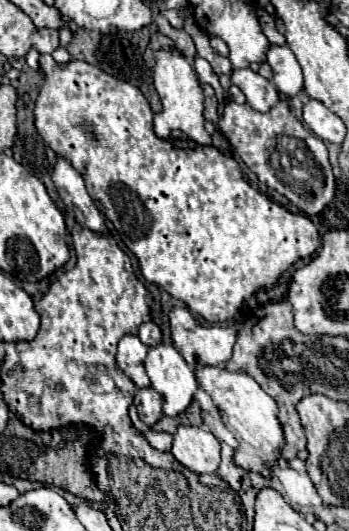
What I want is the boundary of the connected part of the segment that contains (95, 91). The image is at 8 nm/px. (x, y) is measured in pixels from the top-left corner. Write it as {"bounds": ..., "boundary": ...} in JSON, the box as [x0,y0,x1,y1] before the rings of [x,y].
{"bounds":[34,54,320,322],"boundary":[[[42,54],[40,56],[40,74],[44,76],[44,84],[38,92],[36,104],[34,104],[34,126],[36,132],[42,136],[42,140],[62,158],[70,160],[72,166],[82,174],[84,182],[86,182],[86,190],[90,194],[90,198],[94,200],[94,204],[102,210],[102,214],[114,224],[114,228],[118,230],[122,242],[126,244],[126,248],[138,258],[138,266],[142,276],[152,282],[162,286],[172,298],[182,300],[192,312],[200,314],[204,320],[208,322],[230,322],[240,306],[262,286],[272,286],[292,264],[296,264],[298,260],[310,260],[314,256],[314,252],[320,248],[320,236],[316,226],[302,214],[292,214],[286,208],[282,208],[280,204],[272,202],[270,198],[266,198],[264,194],[260,194],[256,188],[252,188],[244,176],[242,170],[238,166],[238,162],[230,156],[224,156],[222,152],[218,152],[214,146],[202,146],[196,144],[194,140],[160,140],[156,138],[154,130],[152,130],[152,110],[148,100],[142,96],[142,92],[128,84],[122,82],[110,74],[106,74],[104,70],[100,70],[98,66],[92,66],[88,62],[80,62],[80,60],[70,60],[66,66],[60,66],[54,62],[52,56]]]}

